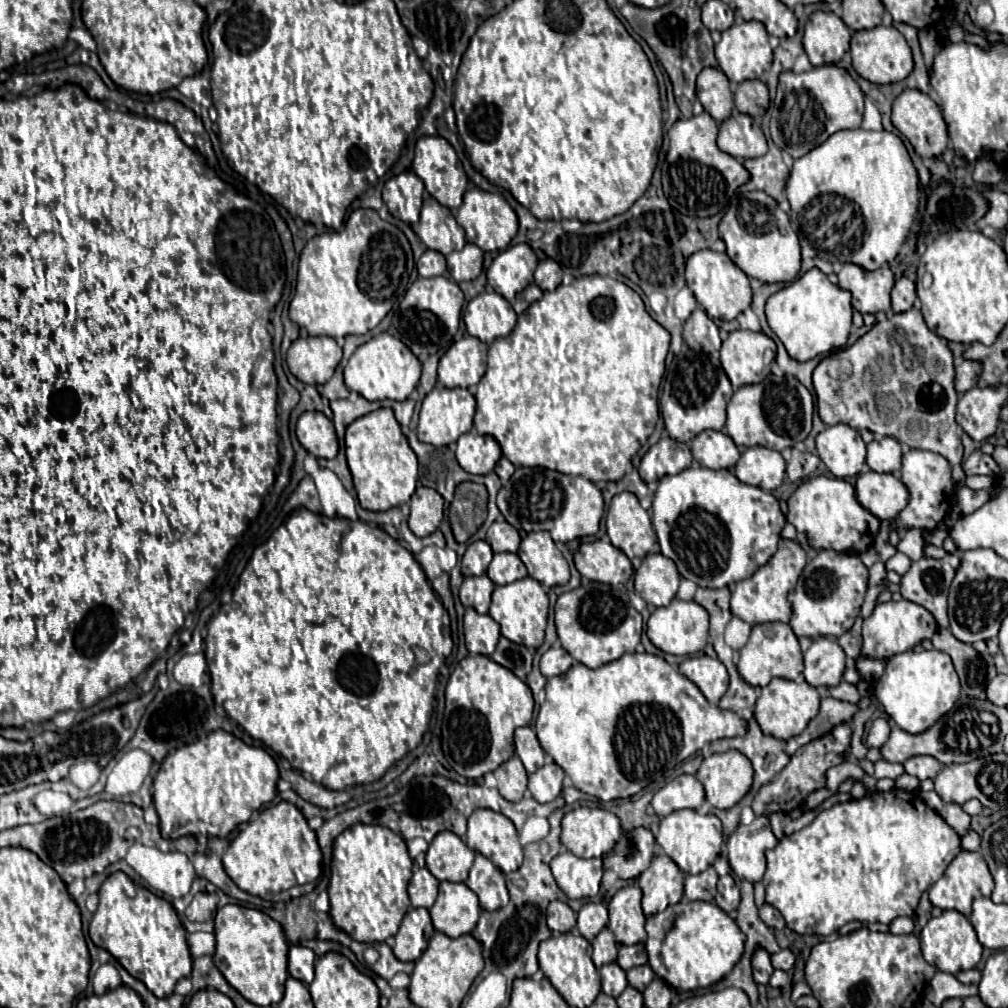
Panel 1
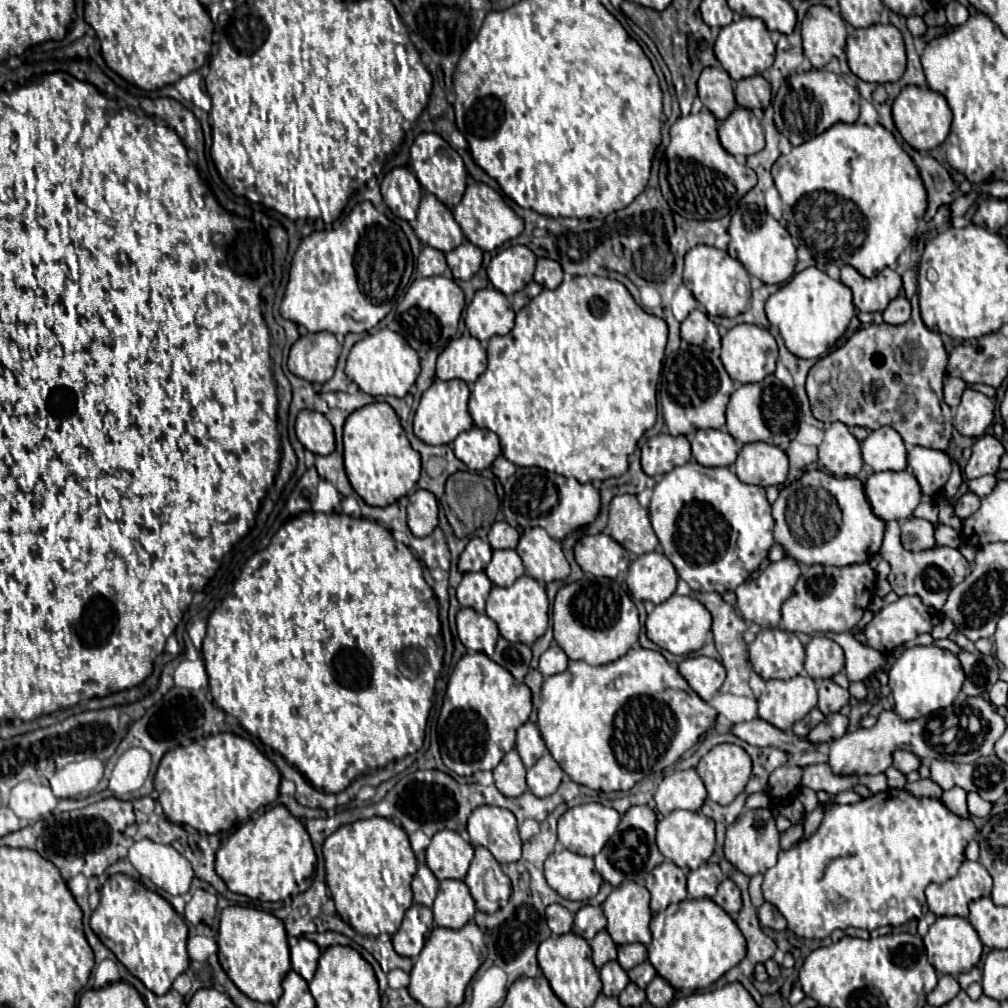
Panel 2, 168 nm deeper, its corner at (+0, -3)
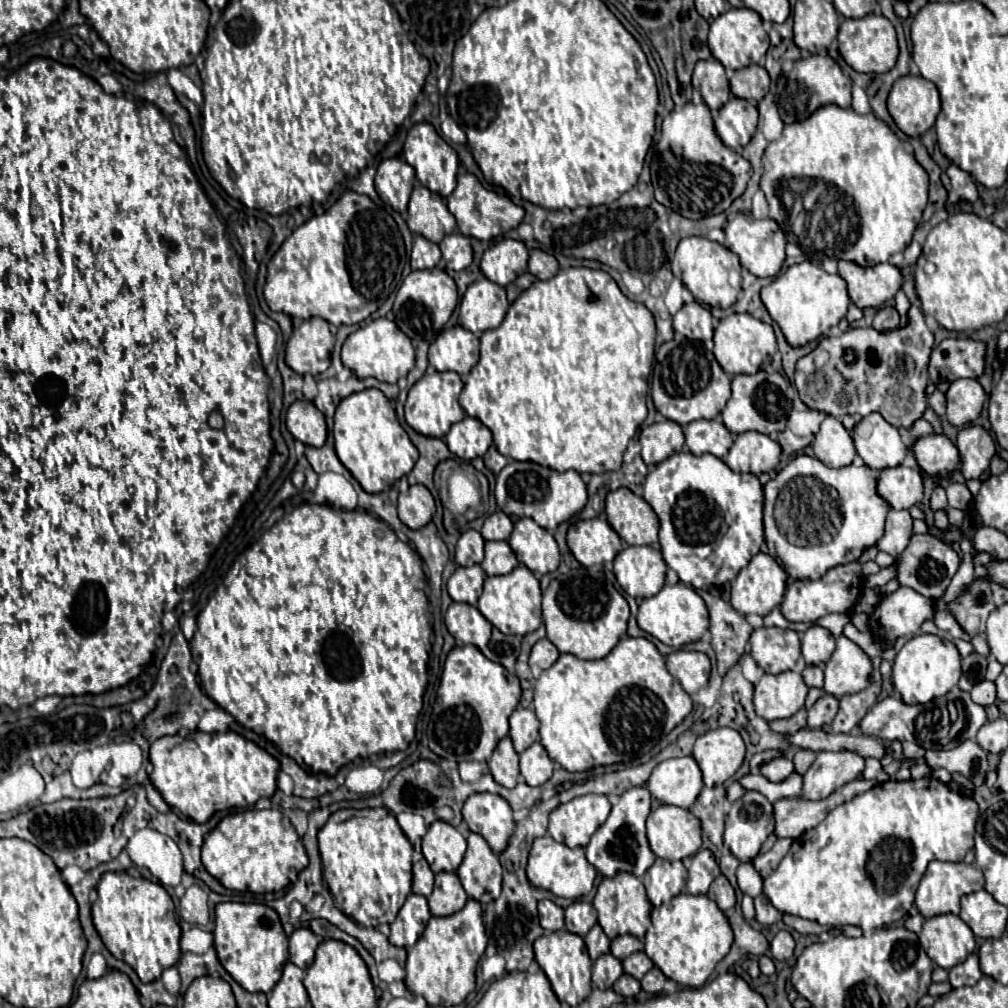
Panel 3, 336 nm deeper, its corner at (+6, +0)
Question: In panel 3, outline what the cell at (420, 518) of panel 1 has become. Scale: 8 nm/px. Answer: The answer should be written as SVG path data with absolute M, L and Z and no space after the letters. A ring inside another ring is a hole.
M409 486L405 494L399 494L399 520L409 528L423 528L435 514L435 500L425 486Z

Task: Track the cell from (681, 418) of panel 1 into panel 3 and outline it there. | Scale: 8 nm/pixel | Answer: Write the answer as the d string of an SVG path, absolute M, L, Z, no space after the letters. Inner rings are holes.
M683 340L683 342L665 342L655 356L653 380L651 380L651 398L655 408L667 418L685 426L693 420L705 418L715 420L727 398L731 396L731 378L723 372L719 362L715 360L713 352L709 352L703 342Z

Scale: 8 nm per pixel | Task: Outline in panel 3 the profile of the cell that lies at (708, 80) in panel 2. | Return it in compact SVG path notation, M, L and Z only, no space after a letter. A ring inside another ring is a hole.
M715 58L697 62L693 70L693 88L699 90L705 104L711 108L711 112L717 112L731 96L725 68Z

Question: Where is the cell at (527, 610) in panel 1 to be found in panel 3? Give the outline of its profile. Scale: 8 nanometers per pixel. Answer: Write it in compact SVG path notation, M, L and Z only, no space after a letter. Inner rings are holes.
M519 564L513 572L505 576L491 576L485 580L483 594L479 596L479 612L503 634L519 634L525 636L539 628L541 624L541 588L539 580Z

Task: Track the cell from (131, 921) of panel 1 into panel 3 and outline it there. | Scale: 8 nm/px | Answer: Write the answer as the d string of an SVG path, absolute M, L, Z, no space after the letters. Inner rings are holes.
M107 872L97 886L97 900L91 906L93 924L107 946L117 958L127 962L141 982L155 982L165 968L179 962L181 928L175 918L175 906L167 890L145 878L131 876L127 872Z

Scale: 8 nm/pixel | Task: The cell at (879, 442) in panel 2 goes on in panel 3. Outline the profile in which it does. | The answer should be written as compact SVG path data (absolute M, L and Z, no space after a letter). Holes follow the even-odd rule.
M881 414L865 416L853 428L853 442L857 454L873 470L899 466L905 460L907 448L897 432Z

